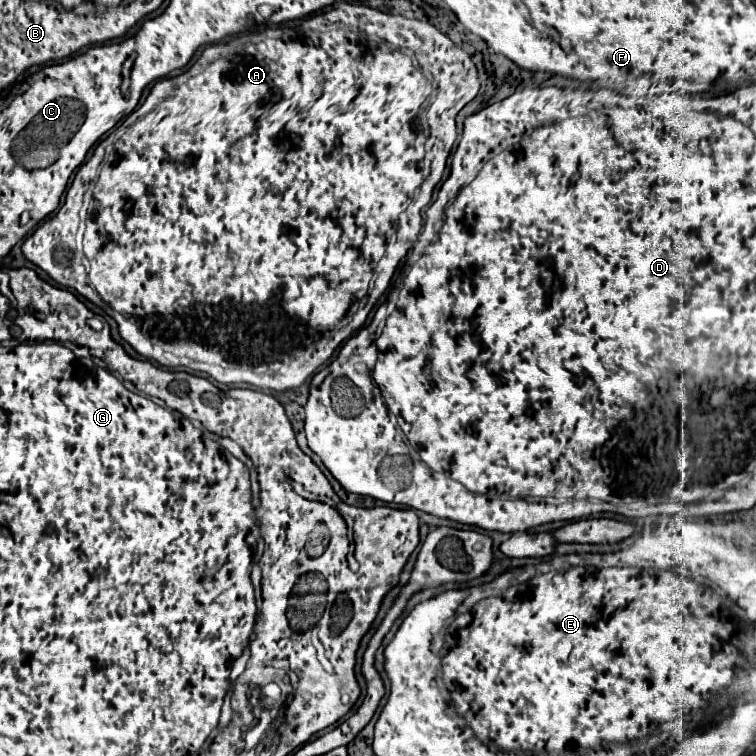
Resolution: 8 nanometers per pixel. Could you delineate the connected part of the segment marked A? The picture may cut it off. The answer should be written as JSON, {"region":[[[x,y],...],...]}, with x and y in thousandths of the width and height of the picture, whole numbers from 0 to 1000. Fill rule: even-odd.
{"region":[[[450,5],[450,8],[447,8],[447,11],[444,11],[444,13],[442,13],[442,16],[431,16],[431,19],[423,19],[423,21],[415,21],[415,24],[410,24],[410,26],[407,26],[407,29],[399,29],[399,32],[394,32],[394,34],[368,34],[368,37],[352,37],[352,40],[347,40],[347,42],[336,42],[336,45],[325,45],[325,48],[315,48],[315,50],[310,50],[310,53],[304,53],[304,56],[294,56],[294,58],[280,58],[280,61],[275,61],[275,63],[272,63],[272,66],[270,66],[270,69],[267,69],[267,74],[265,74],[265,77],[262,77],[262,79],[259,79],[259,82],[257,82],[257,87],[254,87],[254,90],[251,90],[251,91],[250,91],[250,93],[249,93],[249,94],[247,94],[247,95],[243,95],[243,98],[238,98],[238,101],[230,101],[230,103],[217,103],[217,104],[214,104],[214,108],[212,108],[212,111],[206,111],[206,114],[204,114],[204,116],[201,116],[201,119],[198,119],[198,124],[196,124],[196,130],[193,130],[193,132],[190,132],[190,138],[188,138],[188,140],[185,140],[185,143],[180,143],[180,146],[177,146],[177,148],[175,148],[175,151],[172,151],[172,153],[169,153],[169,156],[167,156],[167,159],[164,159],[164,164],[161,164],[161,167],[159,167],[159,169],[156,169],[156,172],[153,172],[153,175],[151,175],[151,177],[148,177],[148,180],[143,180],[143,183],[140,183],[140,185],[138,185],[138,188],[132,188],[132,189],[131,189],[131,190],[130,190],[130,196],[132,196],[132,204],[124,204],[124,206],[122,206],[122,210],[127,210],[127,213],[132,213],[132,217],[130,217],[130,234],[128,234],[128,237],[127,237],[127,239],[126,239],[126,241],[122,241],[122,242],[119,242],[119,243],[110,243],[110,242],[108,242],[108,239],[107,239],[107,238],[101,238],[101,237],[98,237],[98,239],[97,239],[97,242],[95,242],[95,245],[94,245],[94,246],[93,246],[93,249],[91,249],[91,250],[90,250],[90,254],[89,254],[89,258],[87,258],[87,265],[86,265],[86,270],[85,270],[85,271],[83,271],[83,274],[82,274],[82,275],[81,275],[81,276],[78,276],[78,278],[77,278],[77,280],[74,280],[74,283],[71,283],[71,286],[69,286],[69,288],[63,288],[63,291],[58,291],[58,294],[56,294],[56,296],[53,296],[53,299],[50,299],[50,304],[48,304],[48,307],[45,307],[45,310],[42,310],[42,312],[37,312],[37,315],[34,315],[34,320],[32,320],[32,323],[29,323],[29,327],[28,327],[28,328],[29,328],[29,333],[32,333],[32,339],[34,339],[34,341],[37,341],[37,344],[40,344],[40,347],[45,347],[45,349],[48,349],[48,352],[53,352],[53,354],[56,354],[56,357],[58,357],[58,360],[61,360],[61,362],[63,362],[63,365],[66,365],[66,368],[69,368],[69,370],[71,370],[71,373],[77,373],[77,376],[82,376],[82,378],[93,378],[93,381],[98,381],[98,384],[101,384],[101,386],[106,386],[106,389],[108,389],[108,392],[114,392],[114,394],[116,394],[116,397],[119,397],[119,399],[124,399],[124,402],[127,402],[127,405],[132,405],[132,407],[135,407],[135,410],[138,410],[138,413],[140,413],[140,415],[143,415],[143,418],[148,418],[148,421],[151,421],[151,423],[153,423],[153,426],[156,426],[156,437],[159,437],[159,444],[161,444],[161,447],[164,447],[164,450],[167,450],[167,452],[169,452],[169,455],[172,455],[172,458],[175,458],[175,460],[180,460],[180,458],[183,458],[183,455],[201,455],[201,456],[200,456],[200,458],[201,458],[201,459],[202,459],[202,470],[201,470],[201,475],[196,475],[196,476],[200,476],[200,478],[204,478],[204,479],[208,479],[208,480],[209,480],[209,481],[210,481],[210,483],[212,483],[212,484],[214,484],[214,485],[218,485],[218,487],[222,487],[222,488],[231,488],[231,487],[235,487],[235,485],[238,485],[238,484],[243,484],[243,485],[245,485],[245,487],[246,487],[246,488],[247,488],[247,489],[250,489],[250,491],[251,491],[251,492],[255,492],[255,493],[262,493],[262,492],[266,492],[266,493],[272,493],[272,495],[274,495],[274,497],[276,497],[276,499],[280,499],[280,500],[283,500],[283,503],[286,503],[286,505],[291,505],[291,508],[317,508],[317,505],[323,505],[323,508],[336,508],[336,511],[341,511],[341,513],[357,513],[357,515],[352,515],[352,516],[354,516],[354,517],[357,517],[357,516],[368,516],[368,519],[373,519],[373,516],[384,516],[384,513],[394,513],[394,511],[397,511],[397,508],[399,508],[399,505],[403,505],[403,504],[405,504],[405,500],[407,500],[407,499],[410,499],[410,497],[413,497],[413,495],[415,495],[415,492],[418,492],[418,487],[421,487],[421,484],[423,484],[423,481],[429,481],[429,480],[431,480],[431,479],[433,479],[433,476],[434,476],[434,475],[435,475],[435,474],[437,474],[437,471],[439,471],[439,468],[440,468],[440,466],[442,466],[442,463],[444,463],[444,460],[447,460],[447,458],[450,458],[450,455],[452,455],[452,452],[455,452],[455,450],[458,450],[458,447],[463,447],[463,444],[466,444],[466,442],[468,442],[468,439],[471,439],[471,437],[476,437],[476,434],[479,434],[479,433],[480,433],[480,431],[481,431],[481,430],[483,430],[483,426],[484,426],[484,423],[485,423],[485,419],[487,419],[487,417],[488,417],[488,415],[489,415],[489,410],[492,410],[492,407],[495,407],[495,402],[497,402],[497,399],[500,399],[500,394],[503,394],[503,392],[505,392],[505,389],[508,389],[508,386],[511,386],[511,384],[513,384],[513,378],[516,378],[516,370],[519,370],[519,366],[520,366],[520,362],[521,362],[521,361],[522,361],[522,358],[524,358],[524,356],[525,356],[525,354],[526,354],[526,351],[528,351],[528,348],[529,348],[529,347],[530,347],[530,344],[532,344],[532,341],[534,341],[534,339],[537,339],[537,336],[538,336],[538,335],[540,335],[540,332],[541,332],[541,331],[542,331],[542,328],[545,328],[545,323],[548,323],[548,317],[550,317],[550,312],[554,312],[554,310],[556,310],[556,307],[557,307],[557,303],[558,303],[558,283],[557,283],[557,278],[558,278],[558,275],[561,275],[561,272],[563,272],[563,270],[566,270],[566,267],[569,267],[569,262],[571,262],[571,255],[573,255],[573,251],[574,251],[574,249],[577,249],[577,243],[579,243],[579,242],[581,242],[581,241],[582,241],[582,239],[583,239],[583,237],[585,237],[585,233],[586,233],[586,229],[587,229],[587,225],[589,225],[589,222],[590,222],[590,217],[591,217],[591,210],[593,210],[593,208],[594,208],[594,205],[595,205],[595,202],[597,202],[597,198],[598,198],[598,193],[601,193],[601,188],[603,188],[603,164],[601,164],[601,156],[603,156],[603,151],[606,151],[606,148],[608,148],[608,146],[611,146],[611,143],[614,143],[614,140],[616,140],[616,138],[619,138],[619,135],[622,135],[622,132],[624,132],[624,130],[627,130],[627,127],[630,127],[630,124],[632,124],[632,119],[635,119],[635,108],[632,108],[632,95],[630,95],[630,87],[627,87],[627,82],[624,82],[624,79],[622,79],[622,74],[619,74],[619,71],[616,71],[616,69],[614,69],[614,66],[608,66],[608,63],[606,63],[606,61],[603,61],[603,58],[601,58],[601,56],[598,56],[598,53],[595,53],[595,50],[593,50],[593,48],[587,48],[587,45],[585,45],[585,42],[582,42],[582,40],[579,40],[579,37],[577,37],[577,34],[571,34],[571,32],[566,32],[566,29],[556,29],[556,26],[542,26],[542,24],[534,24],[534,21],[521,21],[521,19],[517,19],[517,17],[515,17],[515,16],[507,16],[507,15],[503,15],[503,13],[500,13],[500,12],[495,12],[495,11],[489,11],[489,8],[479,8],[479,5]],[[426,29],[431,29],[431,34],[429,34],[429,37],[426,37],[426,34],[418,34],[418,32],[426,32]],[[526,206],[540,206],[540,209],[553,209],[553,212],[542,212],[542,217],[540,217],[540,220],[529,220],[529,217],[526,217]],[[115,255],[127,255],[127,257],[124,257],[124,259],[122,259],[122,272],[119,272],[119,263],[116,263],[116,258],[115,258]],[[521,299],[524,299],[524,307],[521,307],[521,310],[519,310],[519,312],[516,312],[516,315],[513,315],[513,320],[512,320],[512,323],[511,323],[511,310],[513,310],[513,307],[519,307],[519,302],[521,302]],[[471,399],[474,399],[474,405],[476,405],[476,406],[475,406],[475,409],[474,409],[474,410],[472,410],[472,411],[471,411],[471,413],[470,413],[470,414],[468,414],[468,415],[467,415],[467,421],[460,421],[460,418],[463,418],[463,410],[466,410],[466,405],[468,405],[468,402],[471,402]]]}

